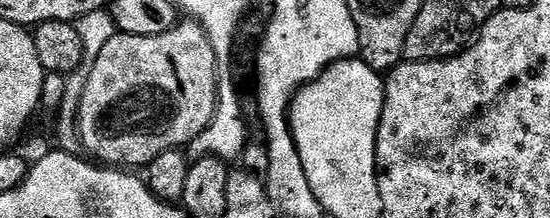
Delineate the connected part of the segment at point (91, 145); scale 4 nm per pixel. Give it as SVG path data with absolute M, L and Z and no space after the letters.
M183 19L172 30L155 36L116 34L112 42L100 50L100 58L96 58L92 74L88 77L88 86L80 100L77 121L79 142L85 155L99 165L119 170L142 170L160 154L185 149L214 121L217 109L216 54L202 27L193 20Z

